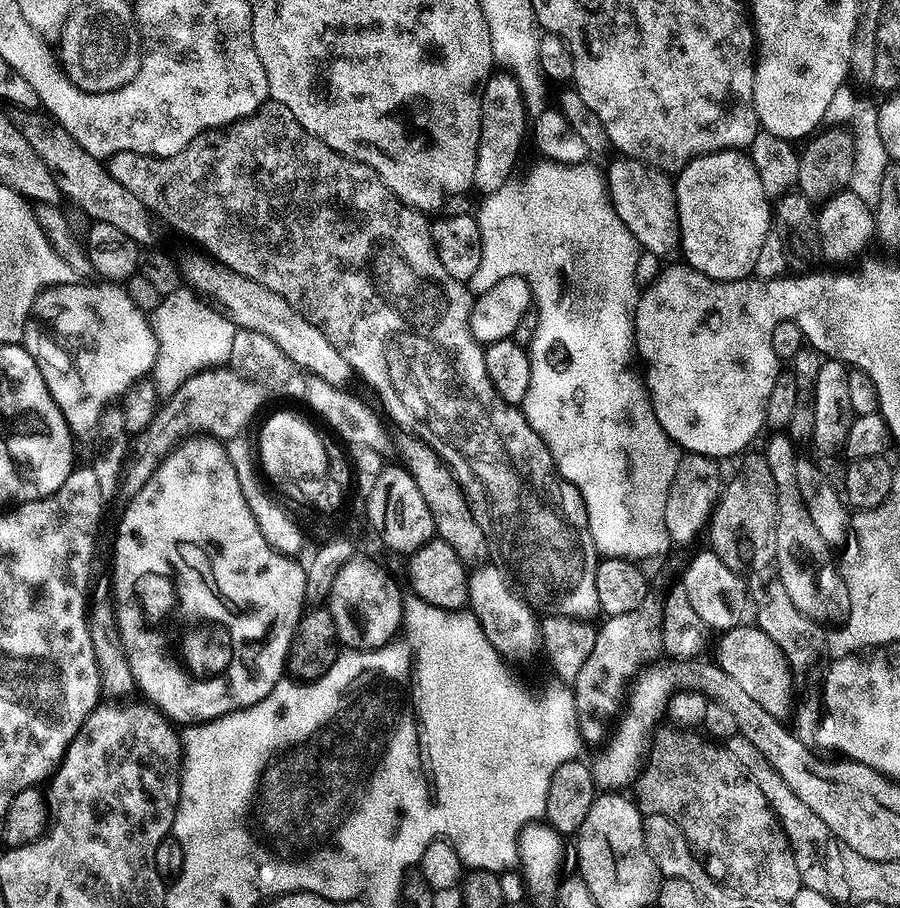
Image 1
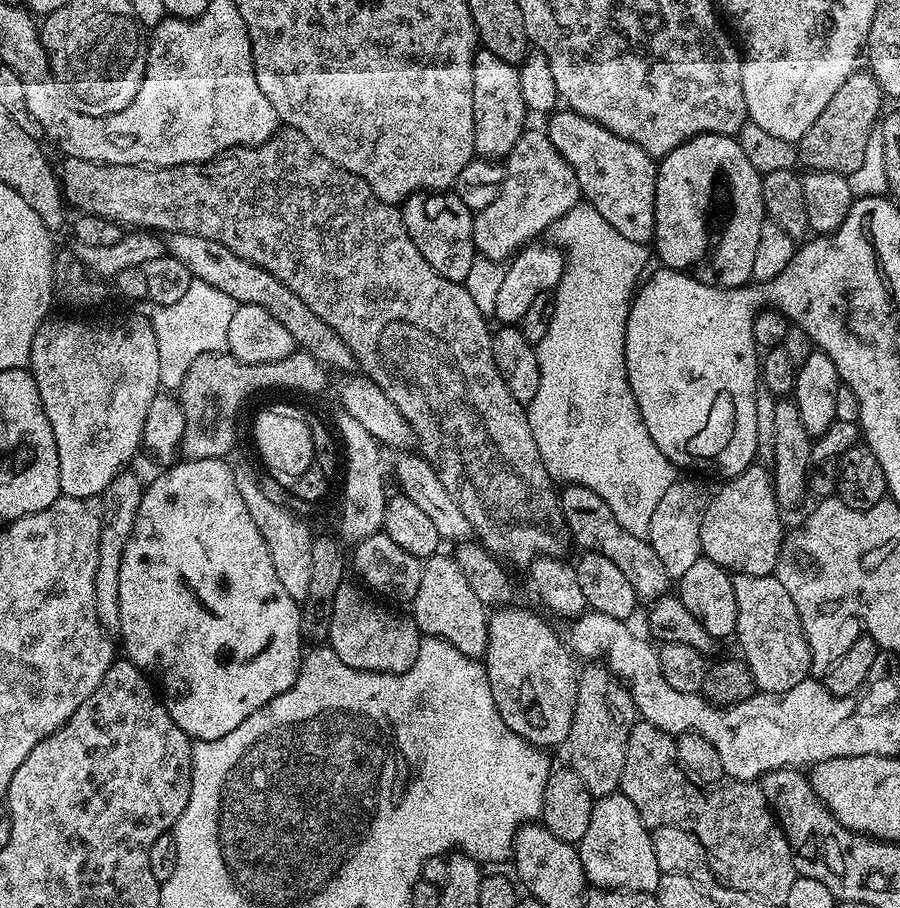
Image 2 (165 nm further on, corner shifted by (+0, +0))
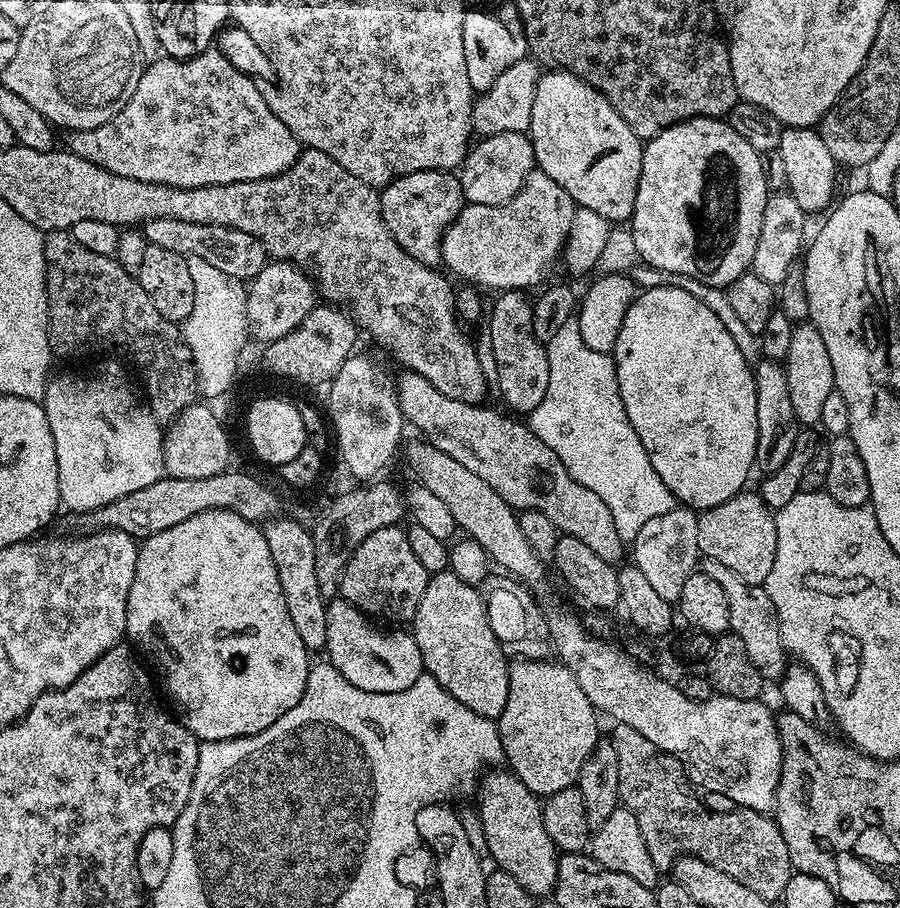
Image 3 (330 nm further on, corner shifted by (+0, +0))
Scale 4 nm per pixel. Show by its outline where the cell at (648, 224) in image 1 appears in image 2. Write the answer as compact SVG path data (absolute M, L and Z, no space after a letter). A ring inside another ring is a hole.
M557 110L547 120L546 131L550 142L554 142L558 154L562 154L562 158L566 158L566 162L574 170L583 199L592 204L594 210L598 210L598 214L602 214L602 218L606 218L606 222L610 222L610 226L614 226L614 230L622 234L622 238L630 238L630 242L647 245L654 237L657 161L648 156L642 146L626 138L618 138L618 134L606 130L598 122L580 116L577 112Z

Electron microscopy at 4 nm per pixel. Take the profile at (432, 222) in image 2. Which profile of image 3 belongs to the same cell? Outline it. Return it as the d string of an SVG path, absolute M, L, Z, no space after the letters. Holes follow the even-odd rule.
M446 170L443 176L414 176L406 174L408 180L398 178L384 185L380 192L382 218L394 234L398 246L418 262L429 266L441 263L442 242L446 230L456 221L466 203L462 194L460 177L455 171Z

